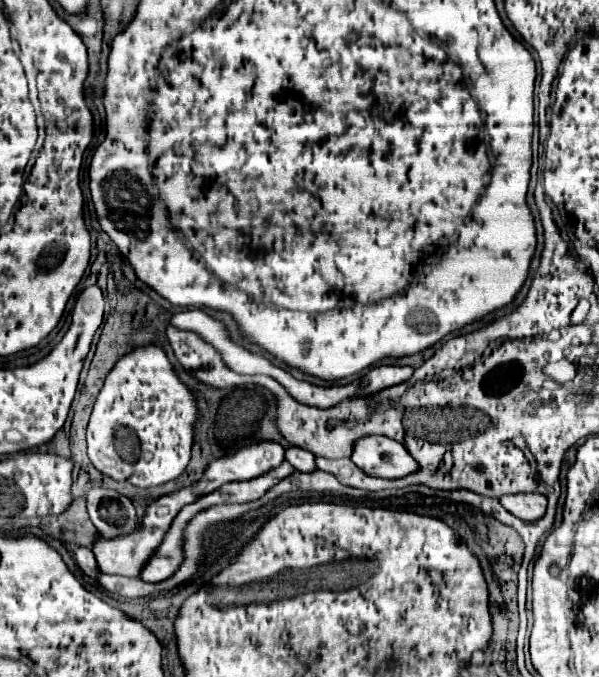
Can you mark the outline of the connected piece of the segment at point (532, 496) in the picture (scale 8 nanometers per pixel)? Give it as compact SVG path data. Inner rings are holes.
M528 493L528 495L504 495L500 497L502 507L510 511L514 517L522 521L538 521L546 513L546 499L540 493Z

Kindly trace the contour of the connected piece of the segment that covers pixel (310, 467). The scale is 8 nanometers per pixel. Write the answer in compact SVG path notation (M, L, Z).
M290 447L286 449L286 461L292 463L298 471L302 473L312 473L316 471L316 457L310 451L304 451L300 447Z

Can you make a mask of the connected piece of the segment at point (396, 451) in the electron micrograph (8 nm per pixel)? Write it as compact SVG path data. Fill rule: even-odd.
M364 437L356 441L352 461L368 475L402 479L420 469L408 449L390 437Z

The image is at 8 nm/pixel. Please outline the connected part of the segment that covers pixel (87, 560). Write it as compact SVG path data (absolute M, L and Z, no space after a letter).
M80 547L80 549L76 549L76 553L74 553L74 559L76 559L76 563L78 563L78 567L88 575L88 577L92 577L92 579L98 579L98 575L100 575L100 569L98 569L98 563L96 563L96 559L94 559L94 553L90 551L90 549L86 549L86 547Z

